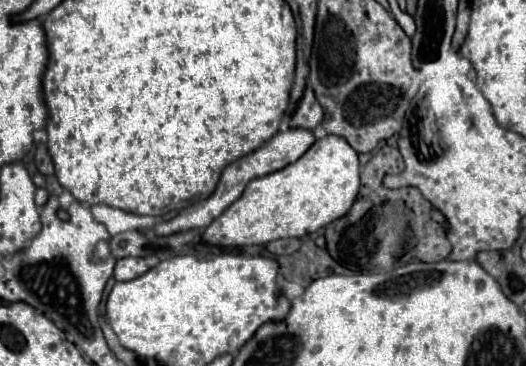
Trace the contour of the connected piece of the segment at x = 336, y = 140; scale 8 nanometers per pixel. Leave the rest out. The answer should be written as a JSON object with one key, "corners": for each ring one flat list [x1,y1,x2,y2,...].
{"corners":[[328,134,316,140,296,162,284,166,282,170,252,180,246,186,242,198,238,198,220,218,216,218,204,230,204,242,218,246,248,246,248,244,268,244,278,238,302,238,344,216,354,204,358,188,360,188,360,162,356,150,346,142,346,138]]}

